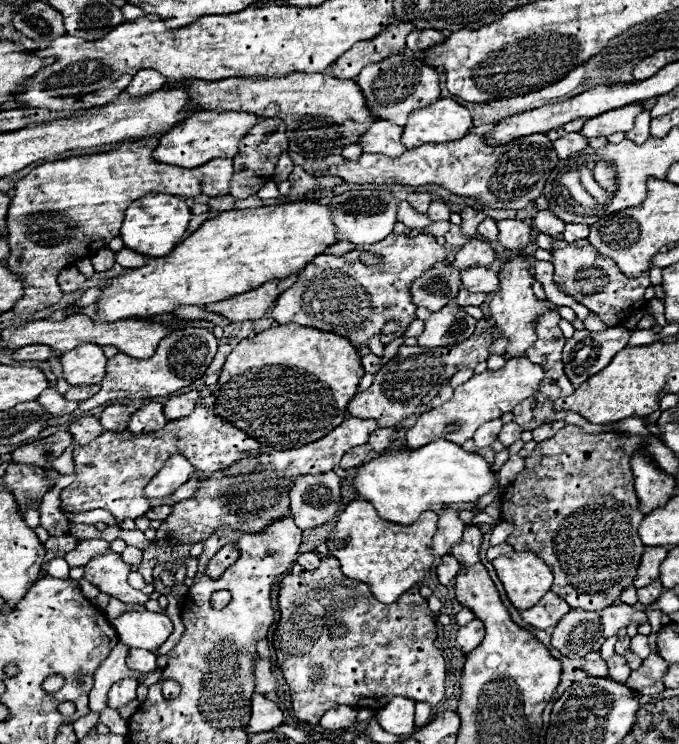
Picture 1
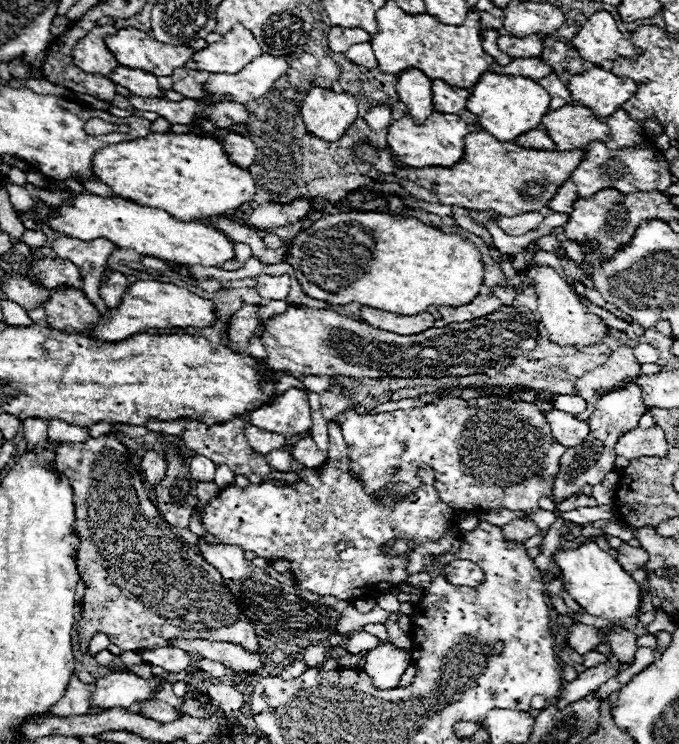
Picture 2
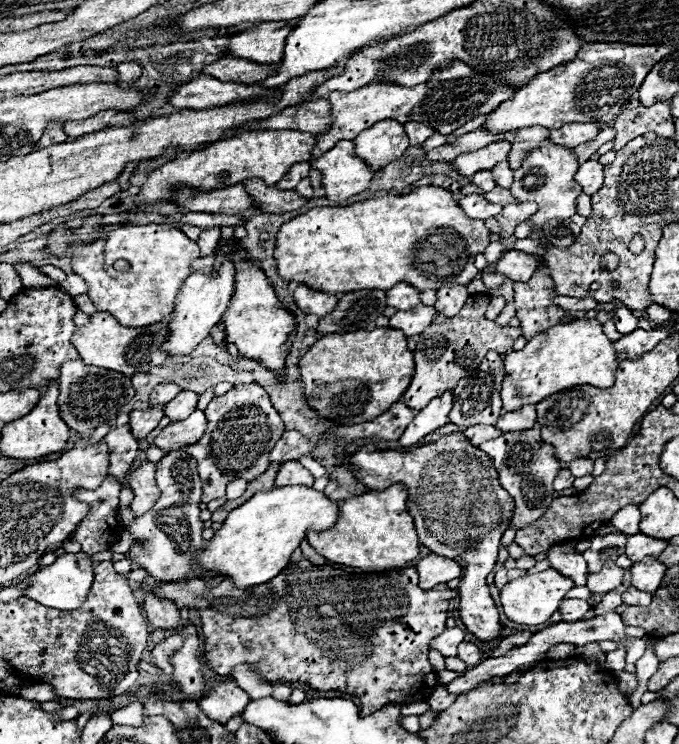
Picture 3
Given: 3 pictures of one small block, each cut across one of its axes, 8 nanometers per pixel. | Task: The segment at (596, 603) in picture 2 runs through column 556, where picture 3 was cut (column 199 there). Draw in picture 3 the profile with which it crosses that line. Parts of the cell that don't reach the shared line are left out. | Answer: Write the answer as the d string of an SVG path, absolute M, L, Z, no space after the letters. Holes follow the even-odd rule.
M284 486L258 492L242 506L234 508L222 528L196 556L196 564L212 574L228 578L234 588L250 588L278 576L290 562L290 554L306 538L306 530L326 530L338 520L338 504L322 492L306 486Z

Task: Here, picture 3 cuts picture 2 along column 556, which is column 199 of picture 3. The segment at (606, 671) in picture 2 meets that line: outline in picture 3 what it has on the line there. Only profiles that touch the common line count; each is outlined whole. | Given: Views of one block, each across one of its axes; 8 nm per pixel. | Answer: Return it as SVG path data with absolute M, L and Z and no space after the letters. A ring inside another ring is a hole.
M226 680L220 686L204 692L204 698L198 700L198 706L208 718L224 724L236 714L240 714L248 702L248 694L234 680Z

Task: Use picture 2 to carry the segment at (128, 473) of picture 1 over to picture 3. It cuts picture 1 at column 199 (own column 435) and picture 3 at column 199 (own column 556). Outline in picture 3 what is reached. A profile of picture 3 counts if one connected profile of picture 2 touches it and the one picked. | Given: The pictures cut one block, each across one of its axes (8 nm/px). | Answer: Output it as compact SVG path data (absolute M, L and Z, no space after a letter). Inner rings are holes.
M258 384L234 386L224 396L212 398L204 412L208 416L208 424L202 440L192 446L186 446L184 450L198 460L198 472L204 484L202 502L208 504L214 498L224 496L228 482L236 478L244 478L250 482L256 476L264 474L270 464L268 452L284 434L284 424L280 420L280 414L270 404L268 394Z

